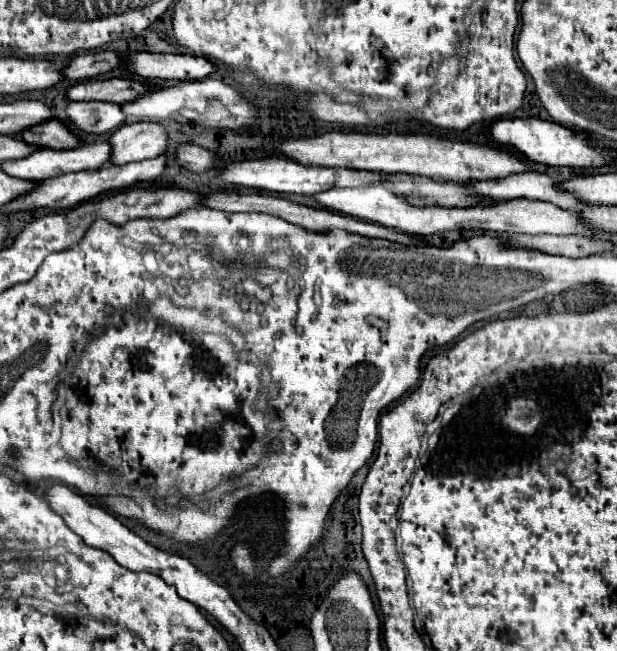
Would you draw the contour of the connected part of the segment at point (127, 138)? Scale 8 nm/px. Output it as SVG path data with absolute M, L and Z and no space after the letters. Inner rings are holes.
M131 123L119 127L111 137L109 143L113 147L111 163L123 165L131 161L143 161L165 153L169 145L169 133L159 123Z

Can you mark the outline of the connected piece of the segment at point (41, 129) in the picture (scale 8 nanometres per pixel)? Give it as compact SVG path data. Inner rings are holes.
M57 119L45 121L43 125L35 125L35 129L25 129L21 133L21 139L31 145L47 149L75 149L81 145L79 137Z

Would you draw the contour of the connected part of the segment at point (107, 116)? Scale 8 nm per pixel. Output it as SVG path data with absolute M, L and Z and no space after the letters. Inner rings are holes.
M71 101L67 105L67 117L81 131L97 135L111 133L125 121L123 109L115 103L105 101Z

